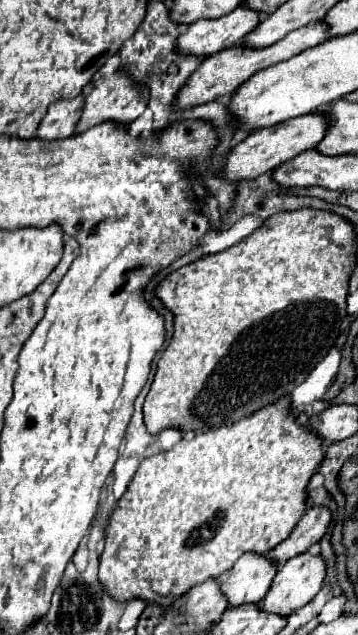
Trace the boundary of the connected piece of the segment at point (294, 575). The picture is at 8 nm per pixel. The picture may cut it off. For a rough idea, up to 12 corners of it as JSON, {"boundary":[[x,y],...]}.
{"boundary":[[321,553],[279,565],[259,607],[291,615],[321,591]]}

